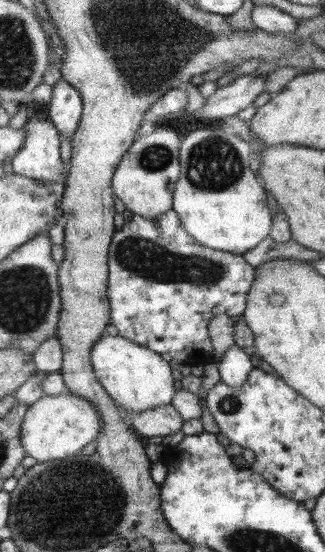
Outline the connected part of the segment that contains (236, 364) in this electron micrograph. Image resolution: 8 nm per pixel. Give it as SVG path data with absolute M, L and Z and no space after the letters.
M236 344L231 345L217 363L220 380L235 388L243 386L254 369L251 357L243 351L241 346Z

